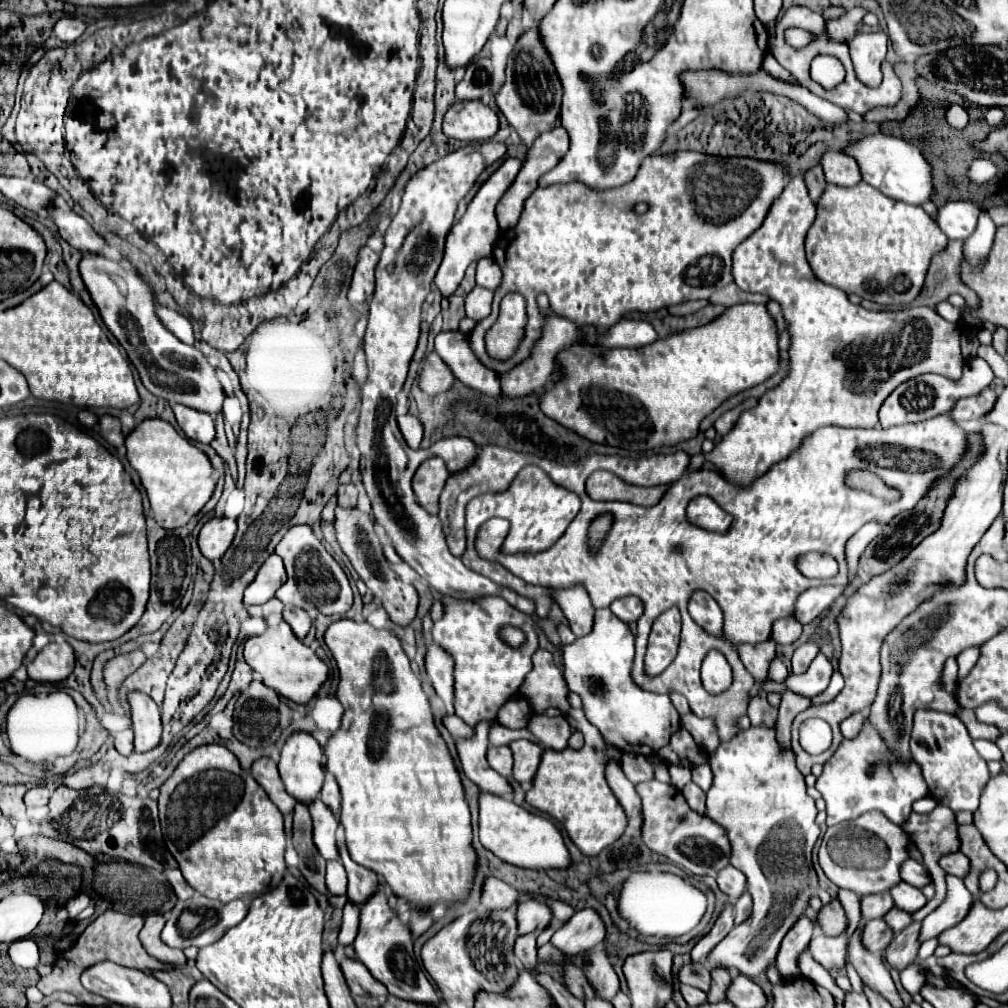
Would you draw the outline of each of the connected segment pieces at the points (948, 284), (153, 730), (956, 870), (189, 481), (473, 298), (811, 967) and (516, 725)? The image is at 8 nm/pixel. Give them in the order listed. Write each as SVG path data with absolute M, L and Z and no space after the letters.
M950 241L950 245L942 253L938 253L938 257L934 257L926 275L926 285L912 305L936 307L940 301L946 301L952 293L960 293L962 297L966 297L966 301L976 295L960 279L962 245L962 241Z
M130 691L128 695L132 729L134 729L134 751L144 753L160 743L162 723L160 723L160 707L140 691Z
M950 853L950 857L942 857L940 861L942 869L946 869L950 875L966 877L970 873L970 859L964 853Z
M144 419L142 423L138 423L128 433L124 445L126 445L126 457L132 465L132 469L138 473L142 487L146 489L154 519L160 527L164 527L164 529L182 527L206 505L206 501L210 499L210 495L214 491L214 481L210 479L212 465L210 465L208 457L198 447L194 447L190 441L186 441L186 437L182 437L168 421L164 421L164 419Z
M474 287L464 299L466 315L474 321L480 321L482 317L486 317L486 305L490 303L492 303L492 291L484 287Z
M808 951L802 953L802 957L800 957L800 969L802 969L802 975L804 977L808 977L816 985L828 989L832 993L832 997L836 999L838 1005L844 1001L844 995L846 993L836 985L836 977L830 971L826 971L818 961L814 961L814 957Z
M524 697L508 699L502 705L502 709L498 711L500 725L510 727L510 729L524 729L528 725L530 717L532 717L532 709L530 709L530 703Z

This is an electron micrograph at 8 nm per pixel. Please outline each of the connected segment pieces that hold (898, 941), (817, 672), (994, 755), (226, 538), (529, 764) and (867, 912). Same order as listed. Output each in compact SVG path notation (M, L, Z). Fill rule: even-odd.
M920 923L910 925L910 929L900 931L894 941L890 943L890 949L886 949L884 957L892 967L902 971L908 963L916 959L918 953L918 933L920 933Z
M818 653L810 669L802 675L788 675L786 685L790 685L790 689L798 693L806 693L806 697L814 697L828 687L830 677L832 677L832 663L822 653Z
M976 739L974 747L982 755L982 759L986 759L986 761L1002 761L1002 753L1000 753L1000 749L992 741Z
M228 517L208 519L198 533L198 547L202 555L208 557L210 561L220 559L226 553L226 549L230 547L234 533L236 533L234 519L228 519Z
M516 739L508 745L514 753L514 781L518 781L520 785L528 785L540 765L540 757L542 757L542 749L540 745L528 741L528 739Z
M876 893L876 895L864 897L860 909L862 909L862 917L870 921L870 919L884 917L892 907L894 907L894 899L890 893Z

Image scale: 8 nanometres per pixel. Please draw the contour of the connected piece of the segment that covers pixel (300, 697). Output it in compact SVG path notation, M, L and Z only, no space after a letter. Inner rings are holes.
M280 621L278 627L268 627L258 637L250 637L244 643L244 659L256 673L260 673L264 685L294 703L308 703L328 677L328 667L310 647L294 637L286 621Z

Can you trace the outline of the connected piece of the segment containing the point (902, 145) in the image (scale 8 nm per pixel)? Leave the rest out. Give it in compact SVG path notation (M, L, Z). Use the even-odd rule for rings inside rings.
M868 135L852 143L844 153L852 155L858 161L864 181L876 187L878 191L882 191L890 199L920 207L926 201L930 201L934 195L930 163L924 159L918 147L906 143L904 139L890 137L890 135Z

